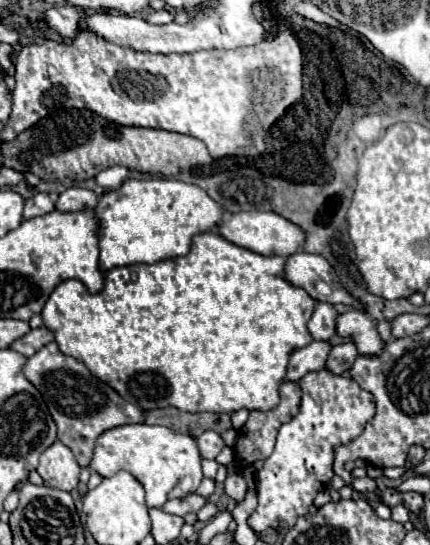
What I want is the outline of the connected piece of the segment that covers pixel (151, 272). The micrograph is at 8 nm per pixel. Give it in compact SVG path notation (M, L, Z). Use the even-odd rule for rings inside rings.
M202 232L194 236L190 244L190 252L186 256L170 258L170 260L160 260L154 264L134 264L134 266L120 266L112 268L104 276L104 288L98 294L90 294L82 282L78 280L64 280L54 288L50 298L46 300L42 308L42 320L44 326L54 334L54 340L60 348L62 354L76 358L78 362L86 364L94 376L98 376L102 382L110 384L126 402L138 404L142 410L152 410L152 408L166 408L166 406L176 406L178 410L184 412L236 412L240 408L246 410L270 410L278 404L278 388L286 378L286 366L288 358L294 350L304 348L312 342L312 336L306 328L312 312L314 312L314 300L302 290L286 282L284 278L284 264L286 258L282 256L262 256L252 250L240 248L228 240L224 240L220 234L214 232Z

